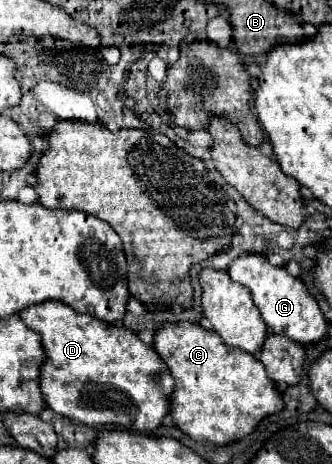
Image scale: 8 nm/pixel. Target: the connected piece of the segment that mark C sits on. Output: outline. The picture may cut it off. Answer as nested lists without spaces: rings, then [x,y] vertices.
[[[189,322],[167,324],[155,334],[155,350],[181,384],[171,398],[171,418],[197,442],[233,444],[249,436],[265,416],[285,408],[275,382],[265,374],[265,366],[253,354],[227,346],[213,330]]]

